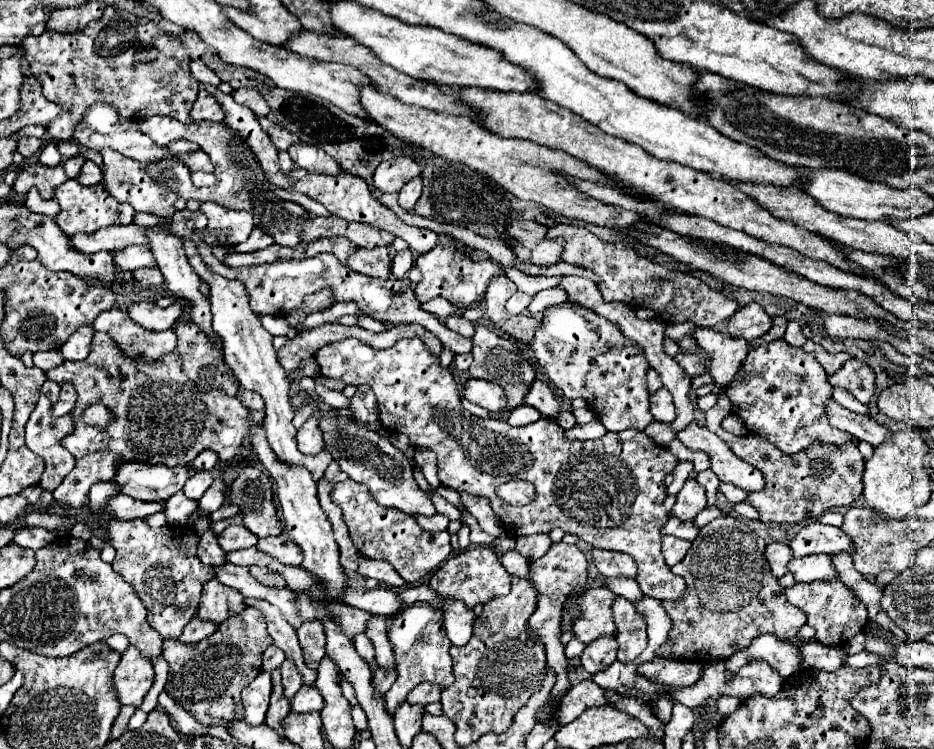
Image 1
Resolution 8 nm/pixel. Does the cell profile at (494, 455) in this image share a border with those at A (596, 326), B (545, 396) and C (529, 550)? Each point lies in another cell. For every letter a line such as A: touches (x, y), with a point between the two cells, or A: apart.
A: touches (624, 429)
B: touches (547, 417)
C: touches (531, 534)

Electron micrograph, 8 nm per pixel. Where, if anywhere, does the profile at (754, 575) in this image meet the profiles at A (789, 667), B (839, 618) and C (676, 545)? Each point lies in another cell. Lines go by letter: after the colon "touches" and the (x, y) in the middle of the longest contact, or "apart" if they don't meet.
A: touches (755, 638)
B: touches (795, 606)
C: touches (683, 556)

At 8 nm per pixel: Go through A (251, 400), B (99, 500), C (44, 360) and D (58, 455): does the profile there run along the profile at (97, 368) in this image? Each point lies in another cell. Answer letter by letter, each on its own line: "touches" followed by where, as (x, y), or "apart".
A: touches (247, 407)
B: touches (92, 485)
C: touches (55, 366)
D: touches (67, 451)

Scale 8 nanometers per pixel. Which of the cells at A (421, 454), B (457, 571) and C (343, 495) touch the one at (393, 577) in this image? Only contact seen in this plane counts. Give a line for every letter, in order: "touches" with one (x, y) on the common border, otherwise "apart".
A: apart
B: apart
C: touches (389, 563)

